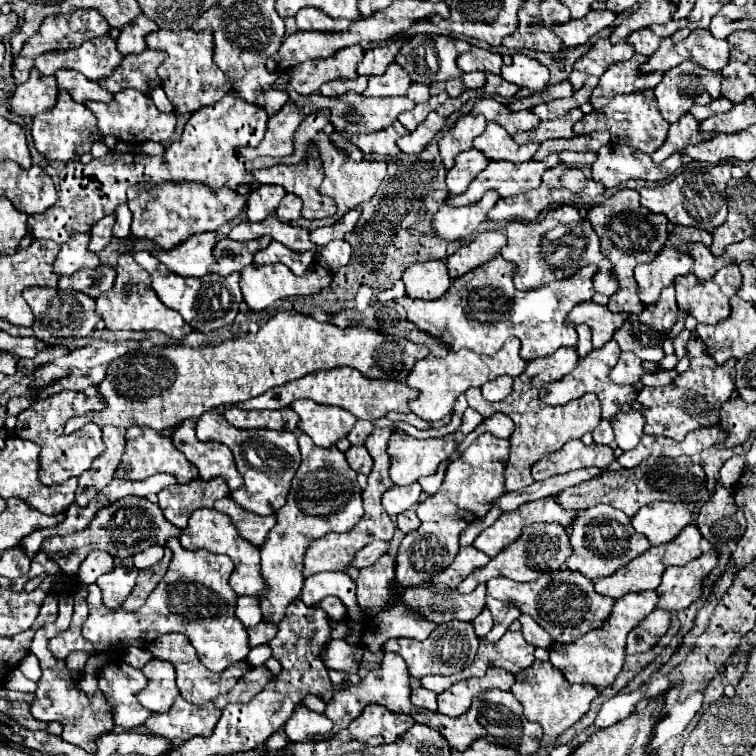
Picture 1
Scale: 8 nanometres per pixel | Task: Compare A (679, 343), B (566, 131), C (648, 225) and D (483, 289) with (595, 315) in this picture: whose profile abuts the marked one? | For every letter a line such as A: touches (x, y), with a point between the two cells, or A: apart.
A: apart
B: apart
C: touches (616, 312)
D: touches (572, 309)

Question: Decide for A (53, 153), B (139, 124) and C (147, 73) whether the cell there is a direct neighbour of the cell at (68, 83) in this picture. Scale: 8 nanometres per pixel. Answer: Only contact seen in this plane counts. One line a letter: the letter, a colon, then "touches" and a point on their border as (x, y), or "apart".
A: touches (72, 97)
B: touches (101, 101)
C: touches (104, 88)

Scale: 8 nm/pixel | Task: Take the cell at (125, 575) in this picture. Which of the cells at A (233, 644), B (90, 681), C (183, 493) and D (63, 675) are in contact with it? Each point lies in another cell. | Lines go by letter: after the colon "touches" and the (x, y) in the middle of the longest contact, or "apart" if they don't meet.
A: touches (102, 599)
B: apart
C: apart
D: apart

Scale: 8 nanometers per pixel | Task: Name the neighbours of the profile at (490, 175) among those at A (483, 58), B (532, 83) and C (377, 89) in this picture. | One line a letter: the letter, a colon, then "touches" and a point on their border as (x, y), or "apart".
A: apart
B: apart
C: apart

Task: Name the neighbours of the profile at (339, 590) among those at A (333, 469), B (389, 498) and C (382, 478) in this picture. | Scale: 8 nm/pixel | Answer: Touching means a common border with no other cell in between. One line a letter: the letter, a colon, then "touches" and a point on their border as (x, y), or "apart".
A: touches (301, 588)
B: apart
C: touches (325, 571)

